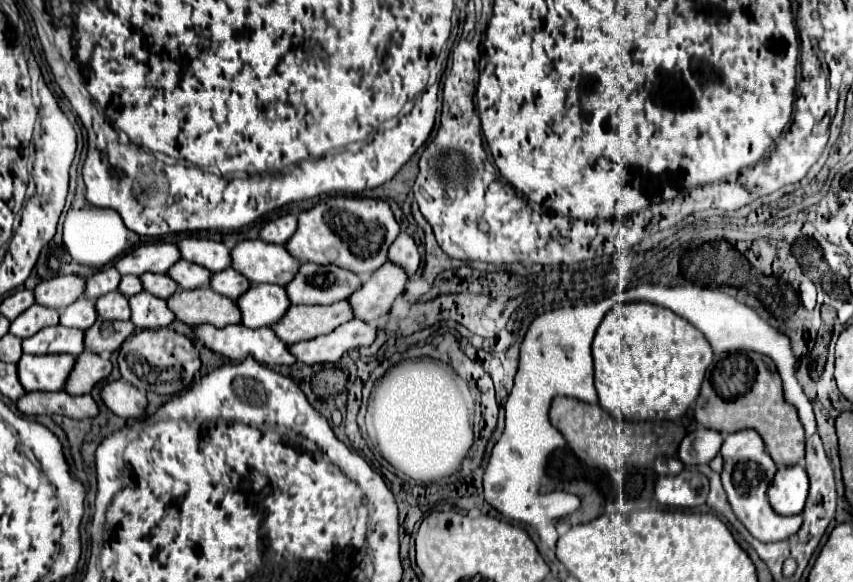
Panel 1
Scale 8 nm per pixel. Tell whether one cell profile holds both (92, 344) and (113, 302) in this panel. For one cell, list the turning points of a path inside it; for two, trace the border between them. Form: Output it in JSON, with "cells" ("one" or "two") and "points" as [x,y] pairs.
{"cells":"two","points":[[99,318],[109,319],[110,321],[131,320]]}

